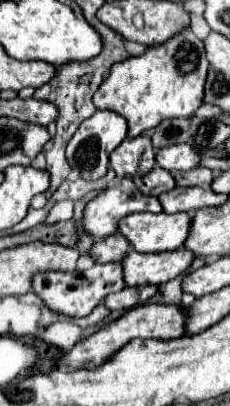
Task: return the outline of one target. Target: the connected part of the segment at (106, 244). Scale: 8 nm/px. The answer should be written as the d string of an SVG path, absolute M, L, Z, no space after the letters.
M113 233L101 241L95 241L89 255L95 263L109 263L109 261L121 261L129 251L129 243L121 233Z

